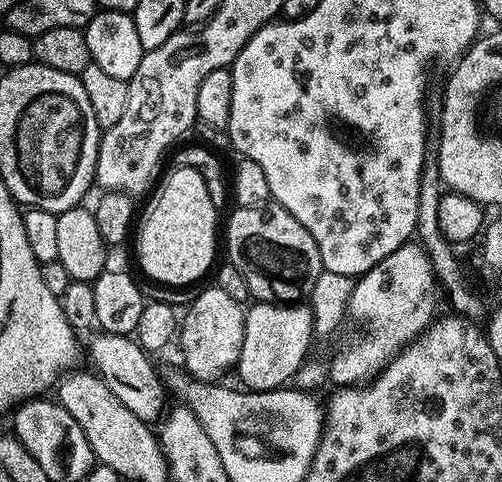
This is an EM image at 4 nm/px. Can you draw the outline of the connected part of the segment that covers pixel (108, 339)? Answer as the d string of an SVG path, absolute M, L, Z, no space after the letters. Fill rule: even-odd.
M101 331L95 332L94 335L95 337L90 341L90 357L94 360L93 368L102 378L102 382L110 388L112 395L116 395L116 399L120 399L120 403L124 403L124 407L128 407L128 411L132 411L132 415L136 415L141 421L147 423L157 422L164 413L164 408L162 409L164 381L163 378L162 381L158 378L158 373L154 370L153 363L150 362L153 361L151 354L145 353L133 336Z

